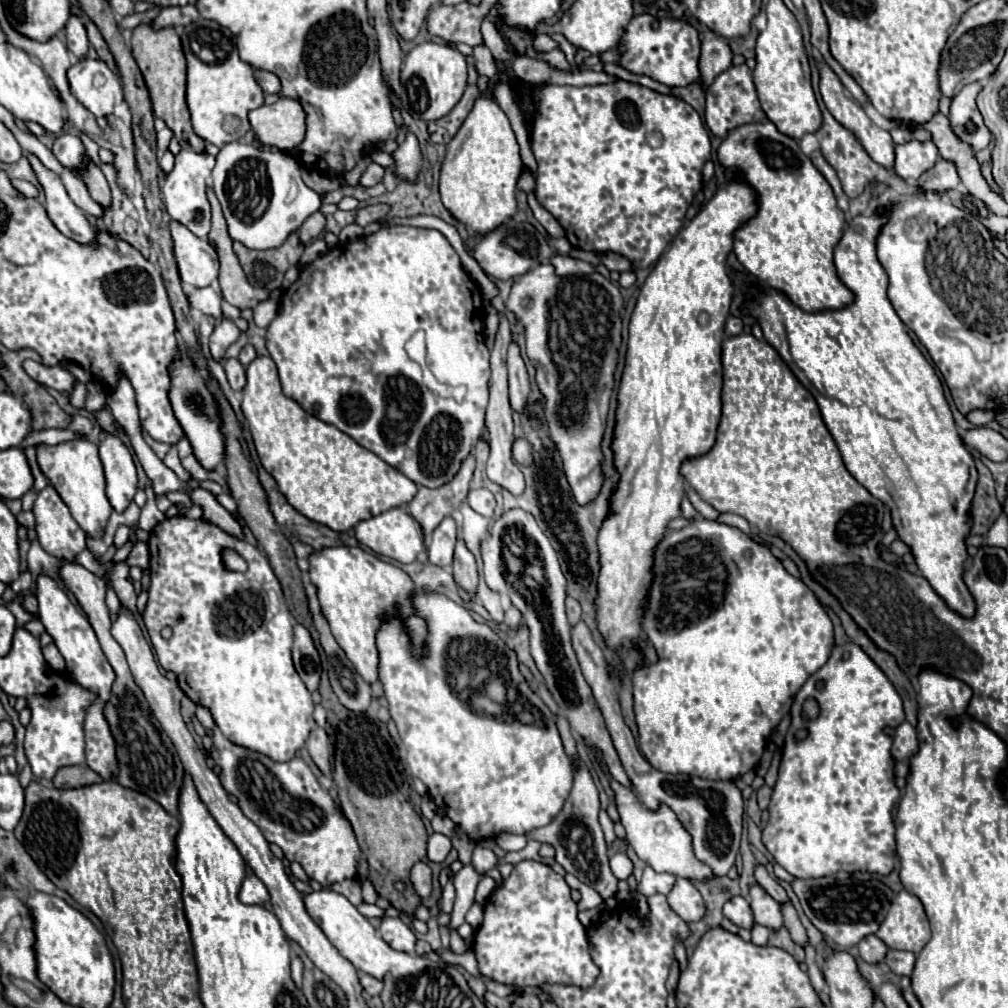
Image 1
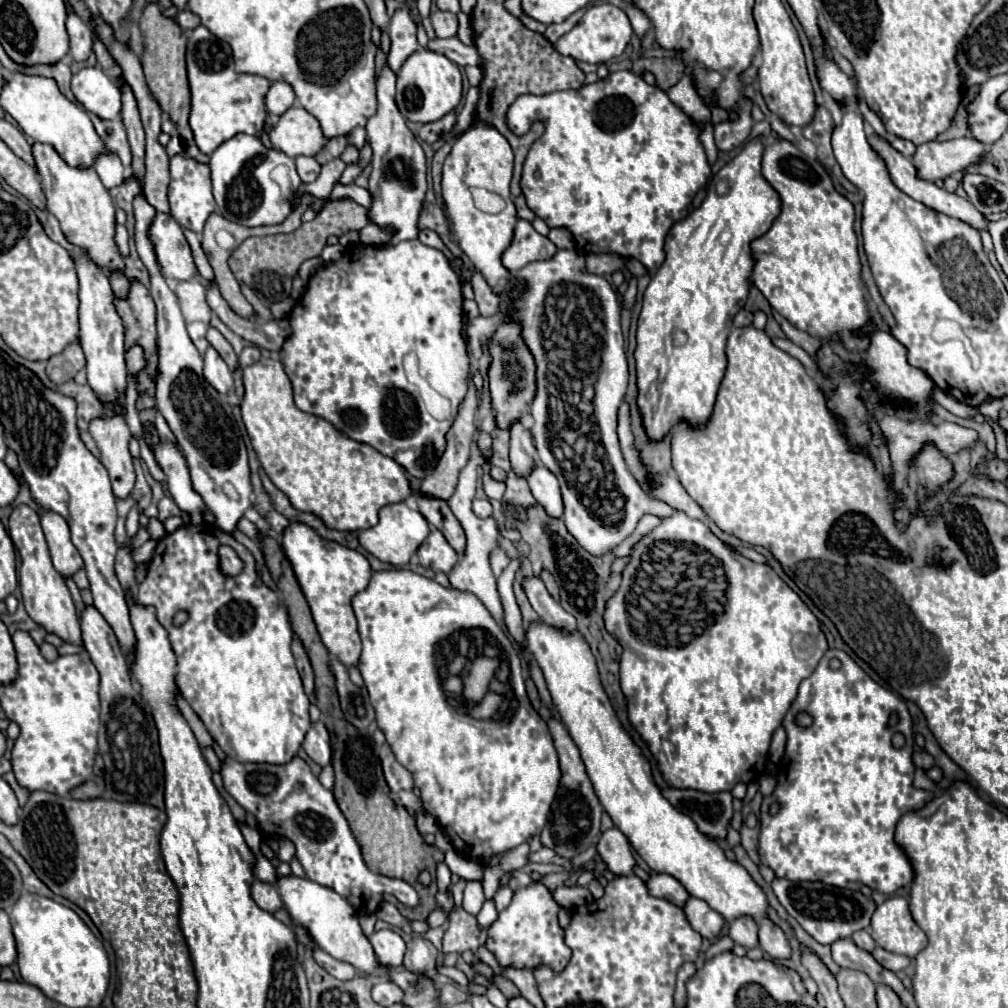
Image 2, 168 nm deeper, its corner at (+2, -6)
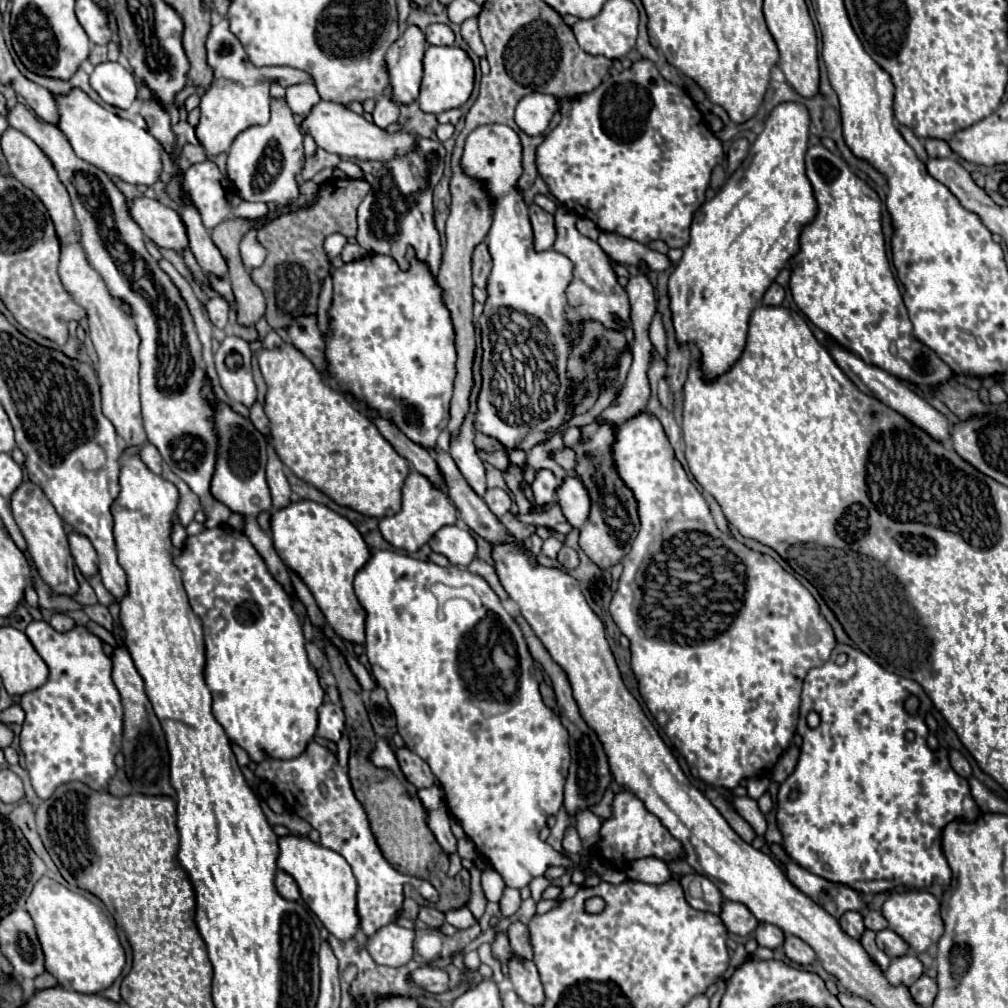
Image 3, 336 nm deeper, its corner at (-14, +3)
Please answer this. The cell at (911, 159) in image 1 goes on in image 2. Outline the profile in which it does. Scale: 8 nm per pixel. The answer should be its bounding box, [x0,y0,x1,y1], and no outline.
[912,136,988,182]

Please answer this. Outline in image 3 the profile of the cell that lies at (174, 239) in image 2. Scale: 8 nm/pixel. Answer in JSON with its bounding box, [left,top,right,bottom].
[130,197,188,251]

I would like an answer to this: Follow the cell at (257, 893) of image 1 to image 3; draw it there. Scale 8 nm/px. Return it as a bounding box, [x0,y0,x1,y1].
[274,871,300,901]

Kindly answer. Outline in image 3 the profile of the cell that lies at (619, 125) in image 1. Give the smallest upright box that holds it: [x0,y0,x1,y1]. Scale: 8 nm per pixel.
[516,59,724,249]

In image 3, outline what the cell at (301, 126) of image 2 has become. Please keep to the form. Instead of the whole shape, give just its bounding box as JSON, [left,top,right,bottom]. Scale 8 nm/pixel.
[300,101,414,161]

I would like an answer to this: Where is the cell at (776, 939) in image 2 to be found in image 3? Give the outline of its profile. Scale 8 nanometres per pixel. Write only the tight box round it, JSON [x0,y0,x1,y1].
[782,935,816,965]

